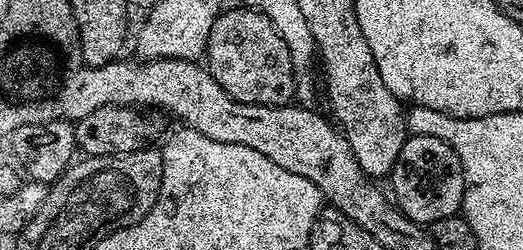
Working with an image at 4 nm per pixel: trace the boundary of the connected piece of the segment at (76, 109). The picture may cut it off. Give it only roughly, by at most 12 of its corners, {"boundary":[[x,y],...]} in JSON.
{"boundary":[[159,60],[75,68],[58,104],[77,123],[101,106],[177,111],[191,131],[237,136],[205,66]]}

